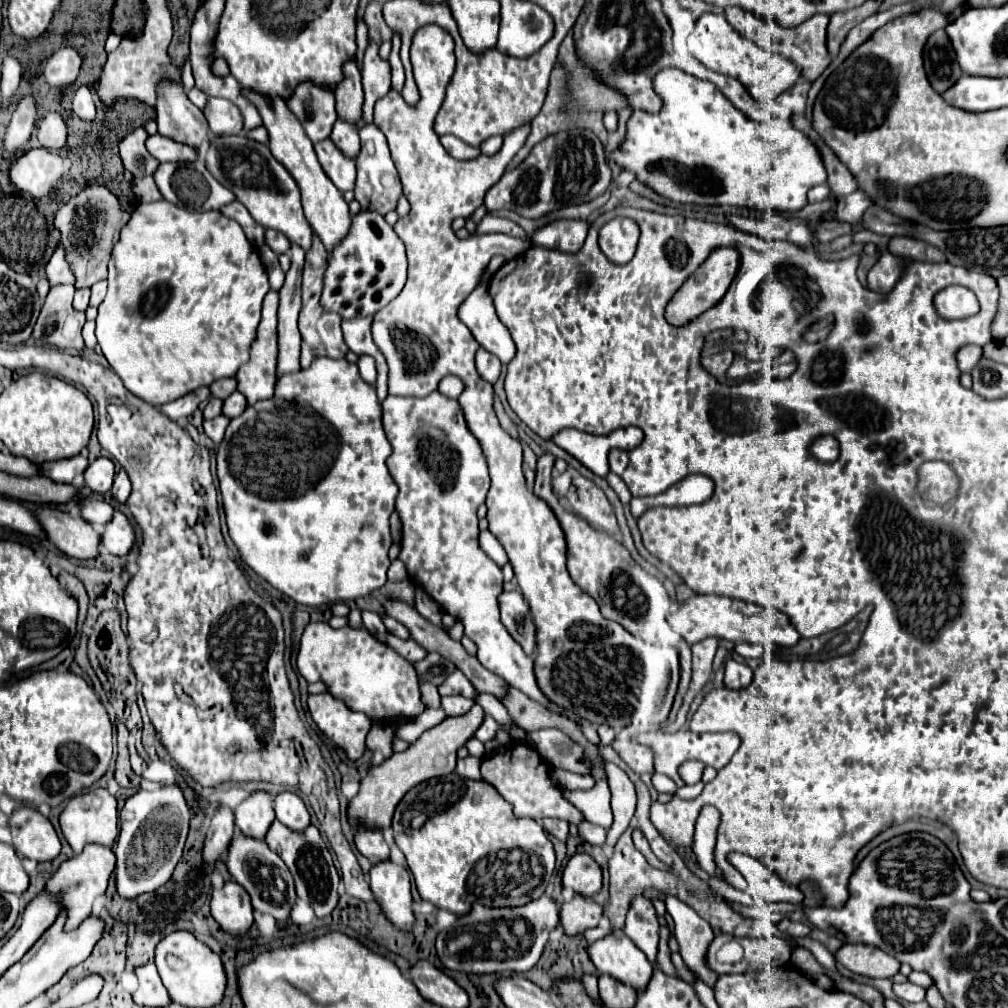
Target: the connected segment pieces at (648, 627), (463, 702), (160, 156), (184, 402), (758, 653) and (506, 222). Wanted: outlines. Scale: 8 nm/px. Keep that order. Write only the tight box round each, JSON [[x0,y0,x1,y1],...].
[[534,453,672,637],[442,697,474,717],[146,133,198,163],[158,387,210,421],[734,643,764,659],[476,215,516,235]]

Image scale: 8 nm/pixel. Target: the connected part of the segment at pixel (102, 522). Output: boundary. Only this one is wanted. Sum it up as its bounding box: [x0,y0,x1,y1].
[80,501,114,533]

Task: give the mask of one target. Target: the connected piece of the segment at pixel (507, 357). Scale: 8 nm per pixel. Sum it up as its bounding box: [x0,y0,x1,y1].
[458,281,516,365]

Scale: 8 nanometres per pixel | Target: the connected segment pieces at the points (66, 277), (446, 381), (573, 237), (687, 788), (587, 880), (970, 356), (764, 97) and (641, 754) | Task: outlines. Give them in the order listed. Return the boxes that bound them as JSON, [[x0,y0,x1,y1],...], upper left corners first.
[[46,249,74,287],[438,375,464,399],[532,219,588,253],[676,781,704,799],[562,853,602,897],[956,345,982,373],[688,13,800,103],[612,729,654,775]]

